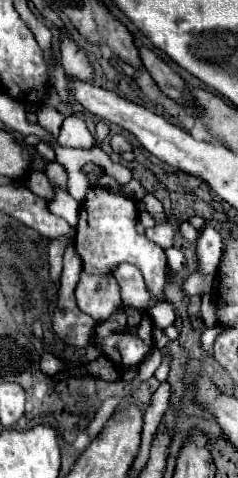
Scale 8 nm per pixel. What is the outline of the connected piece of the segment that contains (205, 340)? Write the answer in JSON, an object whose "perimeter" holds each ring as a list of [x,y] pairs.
{"perimeter":[[[215,327],[215,329],[205,329],[203,335],[201,335],[201,349],[205,353],[213,353],[213,341],[215,337],[221,333],[221,327]]]}

